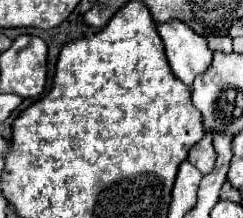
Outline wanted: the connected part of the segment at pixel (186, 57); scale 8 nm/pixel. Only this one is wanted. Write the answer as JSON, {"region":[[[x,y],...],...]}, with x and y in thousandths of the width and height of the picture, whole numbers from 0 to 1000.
{"region":[[[691,92],[650,110],[650,156],[675,193],[708,330],[765,394],[782,394],[823,330],[856,321],[856,294],[872,284],[872,229],[856,220],[856,193],[823,156],[790,147],[757,101]]]}

